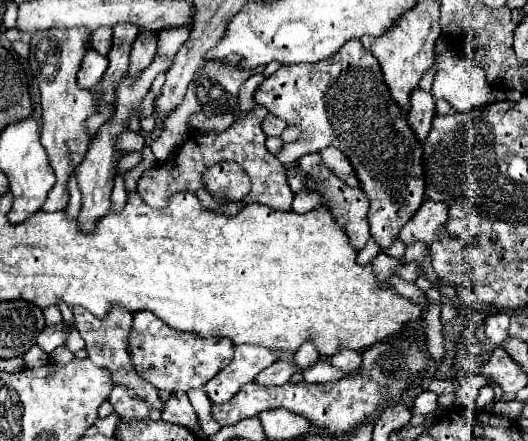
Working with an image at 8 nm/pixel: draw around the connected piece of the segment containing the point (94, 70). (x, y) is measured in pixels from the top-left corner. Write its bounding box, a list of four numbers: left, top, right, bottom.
[77,50,107,88]

